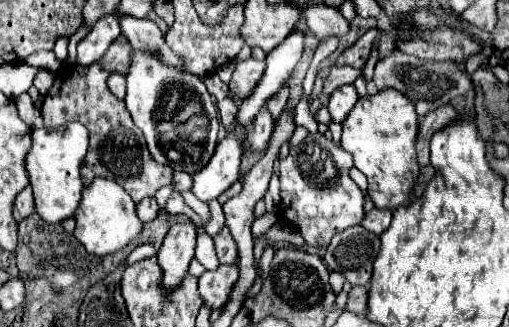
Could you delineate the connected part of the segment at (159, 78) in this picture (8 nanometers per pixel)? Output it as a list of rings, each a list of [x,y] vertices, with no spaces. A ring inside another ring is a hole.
[[[133,49],[131,51],[131,67],[127,73],[127,97],[125,97],[125,105],[129,109],[129,113],[133,115],[133,121],[137,123],[137,127],[143,131],[147,147],[153,155],[153,159],[161,165],[169,165],[173,171],[185,171],[185,173],[197,173],[199,169],[203,169],[207,165],[207,161],[211,159],[215,145],[217,145],[217,131],[219,131],[219,119],[217,119],[217,107],[213,105],[207,87],[203,85],[203,81],[191,73],[181,73],[177,69],[165,67],[161,63],[161,57],[153,51],[147,49]],[[167,83],[177,83],[183,85],[183,93],[179,91],[179,95],[183,97],[183,101],[191,101],[191,103],[179,103],[179,115],[165,115],[161,117],[161,109],[159,109],[159,95],[165,93],[165,85]]]

